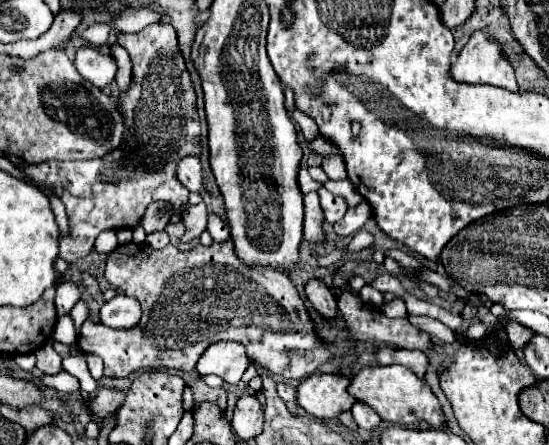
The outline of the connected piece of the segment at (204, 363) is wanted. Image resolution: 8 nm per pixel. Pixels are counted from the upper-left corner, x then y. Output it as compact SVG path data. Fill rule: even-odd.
M226 340L226 342L210 344L206 352L200 356L196 370L200 372L200 376L214 374L224 378L226 384L238 384L248 364L250 358L246 354L244 344Z

